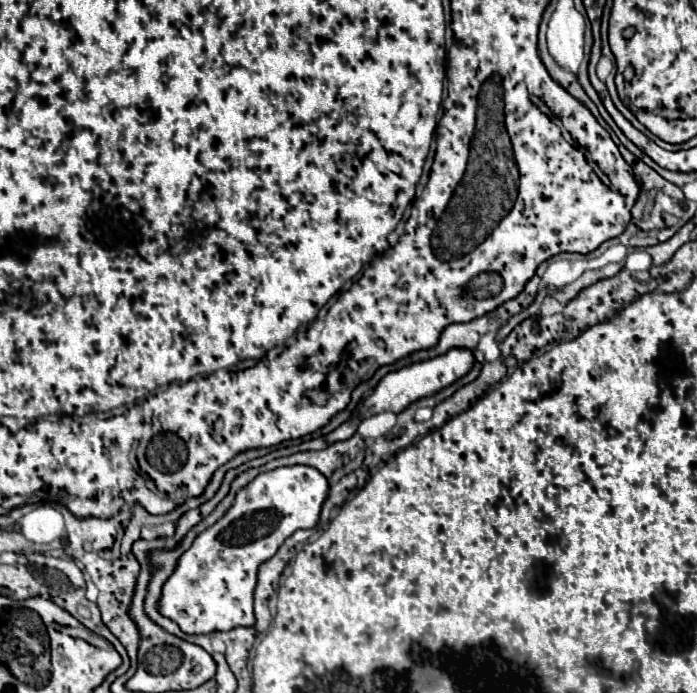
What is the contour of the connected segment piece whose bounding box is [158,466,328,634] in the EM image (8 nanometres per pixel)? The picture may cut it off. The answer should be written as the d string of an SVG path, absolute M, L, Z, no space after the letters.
M284 466L270 472L258 474L248 486L244 486L232 504L232 508L214 526L204 530L190 550L186 550L174 574L162 588L162 598L158 608L164 616L172 618L186 634L212 634L224 632L238 626L254 626L256 616L252 610L254 588L258 582L260 566L270 560L282 542L300 528L316 528L320 518L320 508L328 498L328 480L312 466Z

